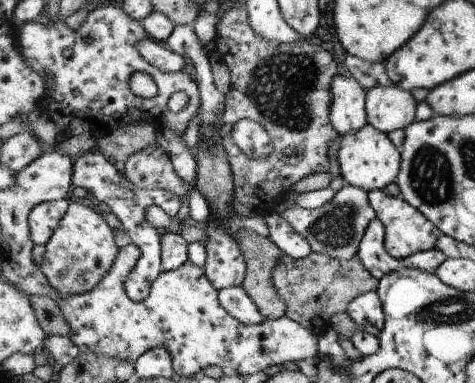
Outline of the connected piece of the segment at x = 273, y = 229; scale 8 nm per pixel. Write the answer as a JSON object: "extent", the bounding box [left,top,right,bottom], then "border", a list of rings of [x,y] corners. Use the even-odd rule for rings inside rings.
{"extent":[264,212,313,260],"border":[[[268,212],[264,215],[266,226],[268,226],[268,238],[276,245],[283,253],[296,260],[307,258],[313,254],[310,244],[302,234],[298,234],[281,215],[276,212]]]}

